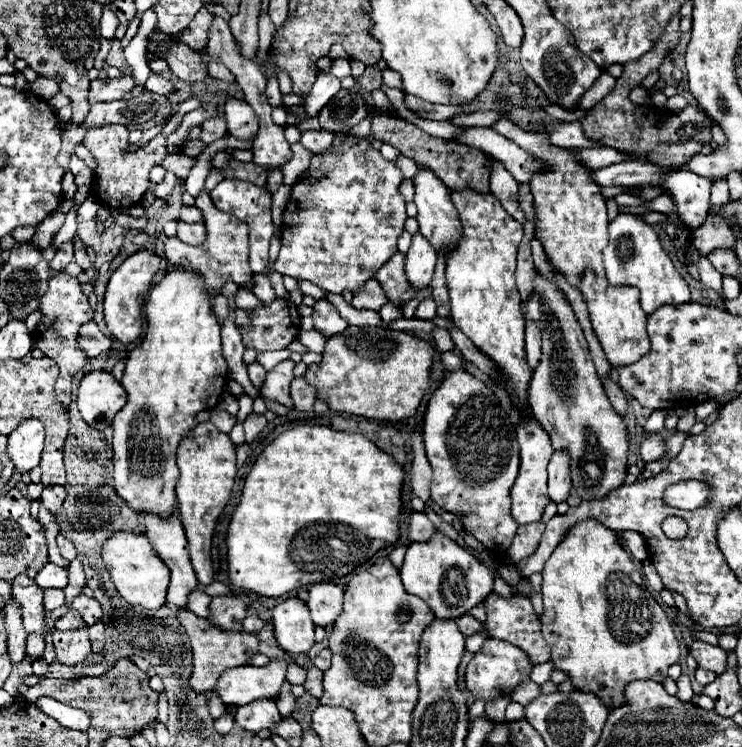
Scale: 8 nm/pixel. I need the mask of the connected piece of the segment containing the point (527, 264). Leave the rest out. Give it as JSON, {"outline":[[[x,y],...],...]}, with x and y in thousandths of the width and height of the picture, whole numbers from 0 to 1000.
{"outline":[[[708,304],[708,317],[705,317],[705,328],[699,331],[697,345],[697,387],[702,400],[708,403],[713,398],[713,392],[718,390],[720,352],[716,341],[713,323],[716,323],[718,312],[713,312],[713,304]]]}

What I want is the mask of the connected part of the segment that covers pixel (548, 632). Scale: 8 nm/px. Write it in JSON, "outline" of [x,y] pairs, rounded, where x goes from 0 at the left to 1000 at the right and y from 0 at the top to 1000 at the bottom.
{"outline":[[[783,697],[767,708],[735,754],[729,794],[735,810],[729,845],[743,866],[748,893],[770,906],[775,922],[799,925],[818,946],[840,941],[840,922],[848,912],[883,909],[891,914],[899,906],[899,893],[915,882],[915,861],[899,823],[877,794],[872,794],[864,767],[834,730],[832,714],[815,708],[807,697]]]}

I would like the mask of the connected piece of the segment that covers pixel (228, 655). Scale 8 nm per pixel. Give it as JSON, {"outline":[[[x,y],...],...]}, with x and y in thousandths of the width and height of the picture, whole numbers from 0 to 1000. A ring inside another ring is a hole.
{"outline":[[[241,815],[239,829],[249,839],[255,858],[257,858],[257,869],[260,869],[260,901],[255,906],[255,914],[263,928],[287,925],[290,914],[295,912],[301,898],[336,888],[336,882],[341,882],[341,877],[346,874],[346,853],[344,850],[325,847],[325,845],[322,847],[298,845],[290,837],[284,837],[284,831],[265,826],[255,815]]]}

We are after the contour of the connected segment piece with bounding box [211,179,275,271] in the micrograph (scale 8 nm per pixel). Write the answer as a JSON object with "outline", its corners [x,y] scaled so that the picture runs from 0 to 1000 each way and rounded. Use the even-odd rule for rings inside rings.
{"outline":[[[303,240],[284,256],[287,274],[301,285],[311,285],[319,293],[330,296],[336,304],[336,355],[341,363],[354,363],[363,352],[363,325],[368,317],[368,296],[365,296],[365,258],[357,258],[354,250],[346,250],[336,242]]]}

